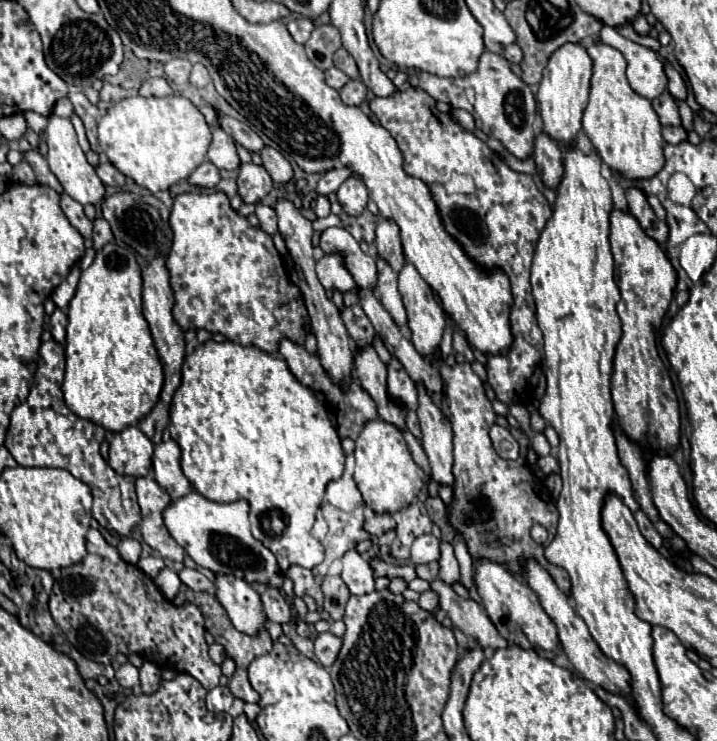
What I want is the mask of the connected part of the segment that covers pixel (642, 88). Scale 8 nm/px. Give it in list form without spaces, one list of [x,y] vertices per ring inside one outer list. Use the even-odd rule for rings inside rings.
[[[601,19],[599,23],[601,23],[601,33],[599,33],[601,41],[619,49],[627,59],[627,79],[631,89],[647,99],[659,97],[667,87],[667,77],[657,53],[625,39],[613,27],[605,25]]]

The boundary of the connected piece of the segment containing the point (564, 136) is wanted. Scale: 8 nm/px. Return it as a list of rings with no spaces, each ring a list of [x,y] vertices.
[[[565,43],[559,49],[553,51],[553,55],[549,57],[547,67],[543,69],[543,79],[539,83],[539,91],[537,91],[537,103],[539,103],[539,111],[543,117],[543,131],[549,133],[553,139],[563,141],[569,145],[569,141],[575,141],[579,131],[581,131],[581,115],[583,109],[589,101],[589,81],[593,75],[593,61],[587,53],[587,49],[581,43]]]

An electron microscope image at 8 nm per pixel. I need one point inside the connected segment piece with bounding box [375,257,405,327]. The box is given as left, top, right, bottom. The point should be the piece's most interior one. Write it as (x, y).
(386, 278)

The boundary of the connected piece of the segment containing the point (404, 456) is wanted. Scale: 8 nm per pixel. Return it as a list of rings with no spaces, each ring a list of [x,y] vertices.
[[[381,419],[365,423],[365,429],[361,431],[359,439],[355,441],[355,483],[357,483],[357,489],[361,491],[367,507],[371,507],[375,513],[397,513],[397,511],[401,511],[413,499],[419,497],[419,493],[423,489],[423,477],[425,477],[423,469],[413,461],[405,439],[395,425],[389,425],[387,421],[381,421]]]

